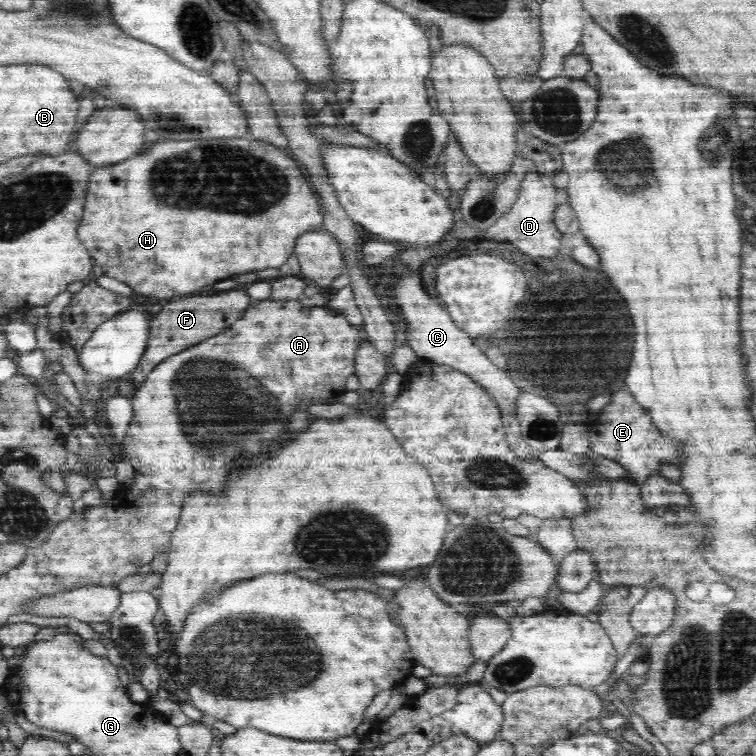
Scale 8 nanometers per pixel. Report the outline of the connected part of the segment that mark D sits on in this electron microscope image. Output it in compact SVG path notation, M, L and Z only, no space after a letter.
M540 171L526 172L516 201L512 204L509 212L506 212L492 226L484 231L484 236L498 242L510 242L516 248L520 248L524 254L532 256L552 256L560 247L561 237L564 236L553 221L556 208L568 203L569 194L565 189L558 189L554 185L551 174Z

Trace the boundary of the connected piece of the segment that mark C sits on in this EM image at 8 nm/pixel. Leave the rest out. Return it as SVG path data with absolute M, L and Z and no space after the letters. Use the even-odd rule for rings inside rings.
M419 273L410 274L404 280L397 280L395 299L398 308L411 328L411 333L402 340L403 343L412 348L419 360L428 361L437 365L446 366L449 369L458 371L459 374L466 375L474 384L478 384L486 391L486 395L496 403L500 411L502 430L504 438L514 455L523 461L532 461L534 452L529 444L520 437L520 427L516 419L516 392L518 387L510 380L510 375L506 371L494 366L487 355L478 348L477 340L473 339L465 330L456 324L450 316L448 309L437 299L432 299L424 290ZM476 340L476 342L474 342Z

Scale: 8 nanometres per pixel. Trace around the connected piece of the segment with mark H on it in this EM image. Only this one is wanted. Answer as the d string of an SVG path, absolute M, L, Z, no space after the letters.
M250 134L239 138L166 139L147 144L144 150L117 164L94 168L89 173L82 219L76 226L78 238L89 250L94 264L102 268L104 275L126 283L133 289L133 292L151 295L158 299L171 299L180 295L198 293L200 288L210 286L216 280L222 280L226 276L228 276L226 280L231 280L232 274L236 274L236 272L280 267L290 258L298 234L302 234L304 230L319 228L323 222L321 202L316 191L310 185L309 178L302 175L298 162L286 149L280 149L272 142L254 139Z

